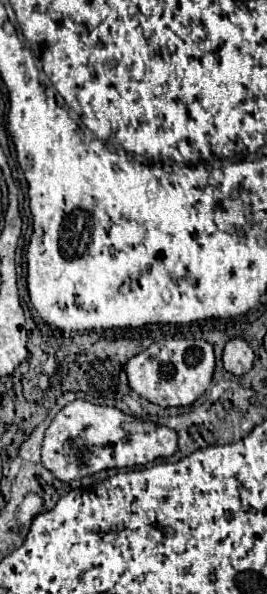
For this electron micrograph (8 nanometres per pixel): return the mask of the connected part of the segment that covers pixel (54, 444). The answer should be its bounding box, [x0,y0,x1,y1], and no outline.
[41,399,177,481]

